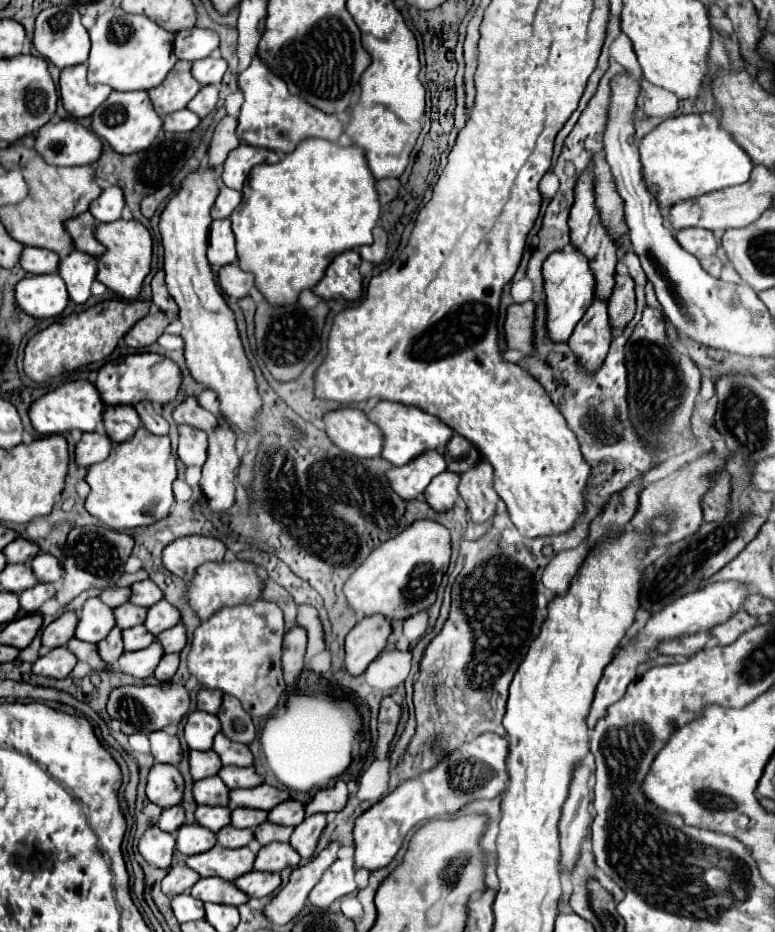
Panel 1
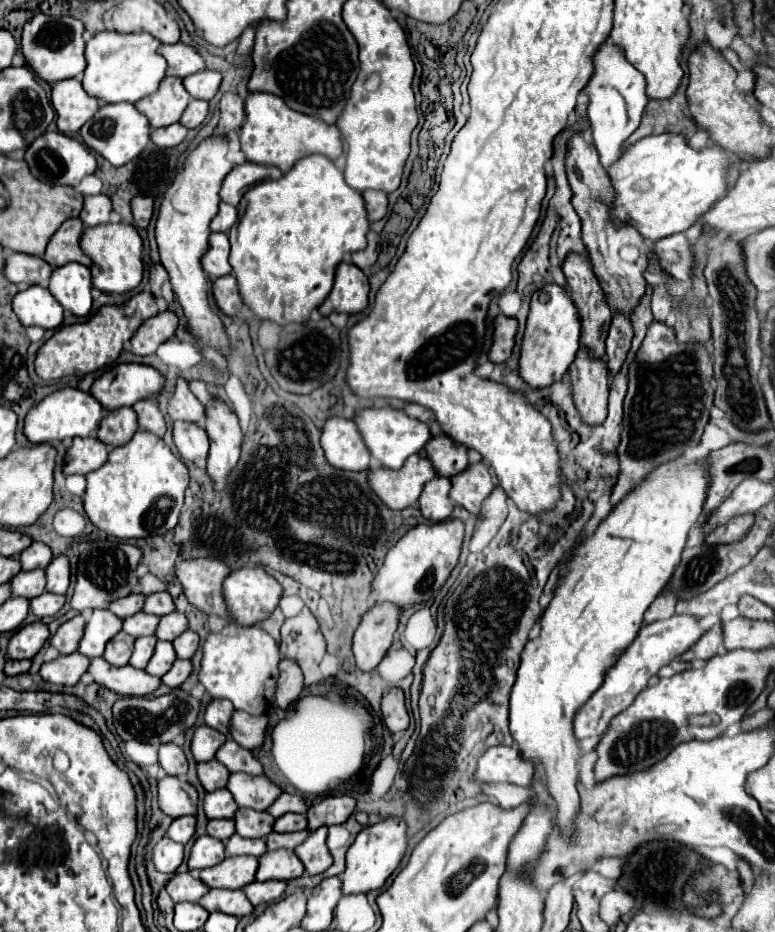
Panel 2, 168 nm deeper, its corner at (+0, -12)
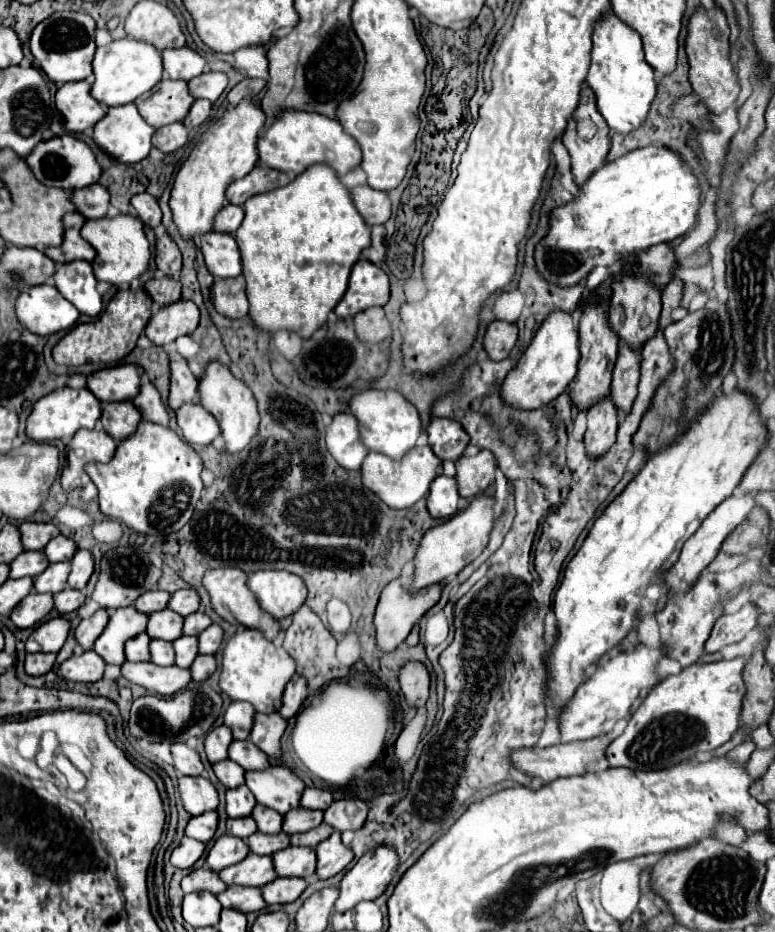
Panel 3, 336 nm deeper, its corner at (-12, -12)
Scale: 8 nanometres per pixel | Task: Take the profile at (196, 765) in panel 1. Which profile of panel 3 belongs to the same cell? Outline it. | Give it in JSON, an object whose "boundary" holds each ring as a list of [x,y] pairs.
{"boundary":[[[233,760],[217,762],[217,764],[213,766],[213,770],[215,770],[215,776],[219,778],[219,782],[221,782],[225,788],[237,788],[237,786],[241,786],[241,784],[245,782],[245,778],[243,778],[245,770],[243,770],[239,764],[235,764]]]}

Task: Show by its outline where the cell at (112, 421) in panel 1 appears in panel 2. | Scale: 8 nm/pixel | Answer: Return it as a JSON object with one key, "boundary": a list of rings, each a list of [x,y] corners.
{"boundary":[[[117,408],[101,418],[97,438],[109,448],[117,448],[127,444],[135,432],[137,432],[137,416],[133,408]]]}

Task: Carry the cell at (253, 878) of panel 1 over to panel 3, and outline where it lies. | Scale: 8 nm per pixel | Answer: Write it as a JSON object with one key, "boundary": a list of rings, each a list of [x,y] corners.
{"boundary":[[[275,878],[261,888],[267,904],[289,904],[295,902],[305,890],[307,882],[303,878]]]}

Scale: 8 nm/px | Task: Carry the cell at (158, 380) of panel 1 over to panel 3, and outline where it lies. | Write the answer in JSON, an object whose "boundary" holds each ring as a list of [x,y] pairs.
{"boundary":[[[121,364],[99,370],[89,376],[87,388],[101,402],[127,402],[139,394],[143,368],[135,364]]]}

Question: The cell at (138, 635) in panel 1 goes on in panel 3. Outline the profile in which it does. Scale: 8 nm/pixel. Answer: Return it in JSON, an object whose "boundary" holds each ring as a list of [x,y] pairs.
{"boundary":[[[151,640],[151,662],[157,666],[171,666],[175,660],[175,652],[171,648],[171,642],[165,640]]]}

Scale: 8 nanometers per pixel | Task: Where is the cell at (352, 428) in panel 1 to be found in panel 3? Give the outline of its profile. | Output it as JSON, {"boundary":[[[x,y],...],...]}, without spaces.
{"boundary":[[[335,414],[327,426],[327,450],[347,470],[361,470],[369,448],[361,442],[359,422],[353,414]]]}

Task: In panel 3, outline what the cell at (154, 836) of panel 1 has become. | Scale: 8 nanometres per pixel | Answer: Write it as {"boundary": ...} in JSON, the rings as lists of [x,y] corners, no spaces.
{"boundary":[[[183,838],[181,844],[173,850],[171,854],[171,864],[175,868],[193,868],[193,864],[201,858],[205,850],[205,844],[199,840],[191,840],[191,838]]]}

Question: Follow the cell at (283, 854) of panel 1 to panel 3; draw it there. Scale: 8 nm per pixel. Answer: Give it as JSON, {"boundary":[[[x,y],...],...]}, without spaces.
{"boundary":[[[289,846],[275,852],[273,866],[277,876],[299,876],[311,878],[315,874],[315,850]]]}

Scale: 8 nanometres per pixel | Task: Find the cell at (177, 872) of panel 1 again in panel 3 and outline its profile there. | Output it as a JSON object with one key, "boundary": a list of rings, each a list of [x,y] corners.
{"boundary":[[[199,868],[199,870],[191,870],[191,874],[187,874],[183,880],[181,880],[181,888],[185,894],[191,894],[191,892],[201,892],[201,890],[207,890],[211,894],[219,894],[223,892],[227,886],[223,884],[223,880],[209,868]]]}

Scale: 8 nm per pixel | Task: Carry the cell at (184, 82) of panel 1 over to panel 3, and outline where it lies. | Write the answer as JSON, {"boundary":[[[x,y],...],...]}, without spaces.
{"boundary":[[[163,78],[151,92],[135,100],[141,116],[153,128],[161,128],[173,122],[183,122],[195,98],[187,90],[185,80]]]}

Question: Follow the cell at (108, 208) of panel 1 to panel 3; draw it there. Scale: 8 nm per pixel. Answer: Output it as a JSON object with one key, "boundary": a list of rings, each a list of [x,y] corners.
{"boundary":[[[91,184],[91,188],[81,188],[73,192],[73,204],[87,220],[97,220],[107,216],[111,196],[101,184]]]}

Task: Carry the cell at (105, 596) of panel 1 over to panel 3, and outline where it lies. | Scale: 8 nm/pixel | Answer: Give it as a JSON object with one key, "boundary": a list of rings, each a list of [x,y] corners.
{"boundary":[[[161,590],[145,592],[143,596],[139,596],[135,600],[135,608],[137,608],[137,612],[143,612],[143,614],[151,614],[151,612],[163,610],[167,606],[169,596],[171,596],[169,592],[161,592]]]}

